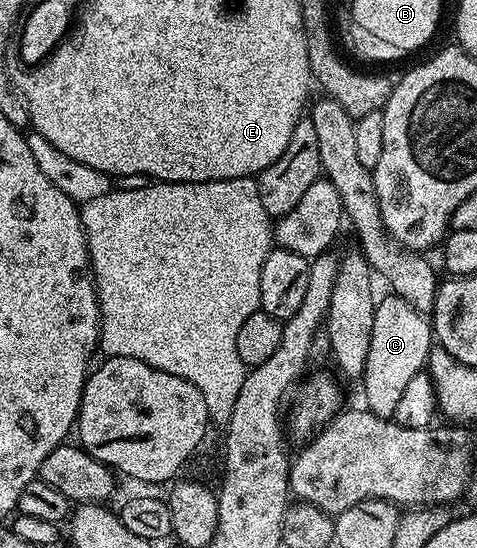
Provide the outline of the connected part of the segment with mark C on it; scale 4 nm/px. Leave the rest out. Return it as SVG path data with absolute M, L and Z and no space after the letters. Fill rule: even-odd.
M387 293L375 304L373 337L369 341L369 357L365 357L365 369L361 386L367 398L366 410L383 419L394 416L397 400L403 391L426 368L427 358L433 350L433 324L424 312L413 306L402 295Z

